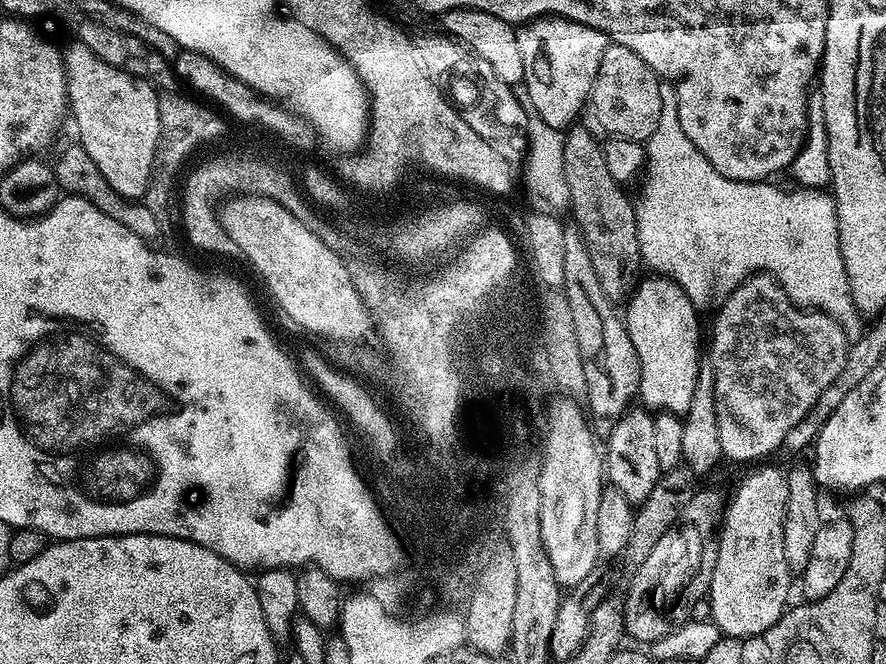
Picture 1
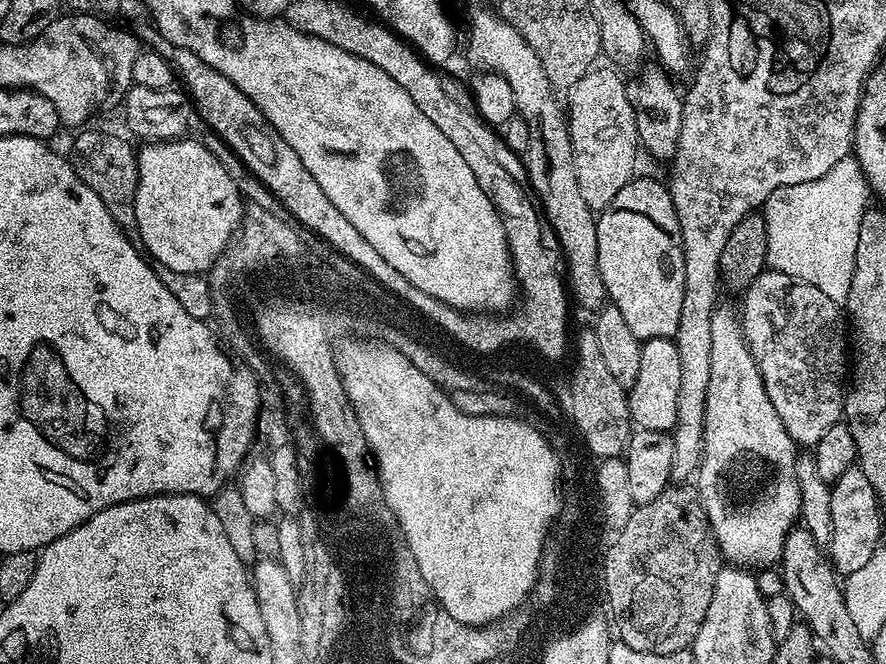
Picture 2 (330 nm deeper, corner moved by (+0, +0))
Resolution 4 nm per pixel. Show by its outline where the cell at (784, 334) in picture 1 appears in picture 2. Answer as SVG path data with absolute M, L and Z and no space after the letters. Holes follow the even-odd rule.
M765 270L750 282L742 300L744 305L738 308L740 329L744 331L744 341L758 366L758 374L762 376L766 398L770 398L774 410L778 410L786 434L790 434L797 446L815 446L826 430L841 423L844 414L846 377L850 372L850 332L846 327L845 313L841 305L826 298L818 286L810 286L790 278L790 274L771 270Z

